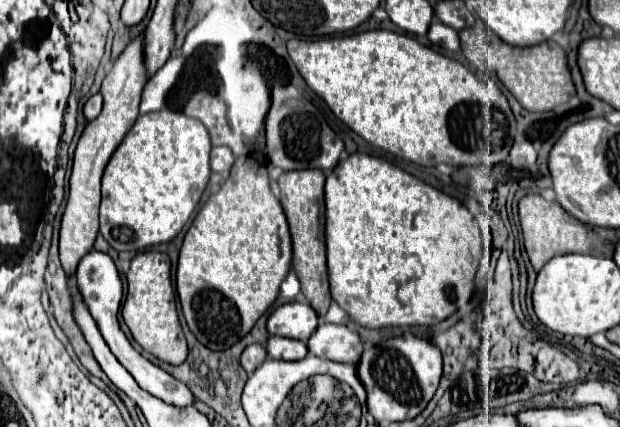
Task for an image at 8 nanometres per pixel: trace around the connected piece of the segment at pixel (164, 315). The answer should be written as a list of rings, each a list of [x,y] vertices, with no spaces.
[[[157,250],[139,252],[131,260],[127,272],[127,296],[121,308],[121,316],[129,326],[135,342],[151,352],[155,358],[167,364],[181,364],[187,358],[187,342],[179,324],[175,294],[171,286],[171,262],[169,256]]]

